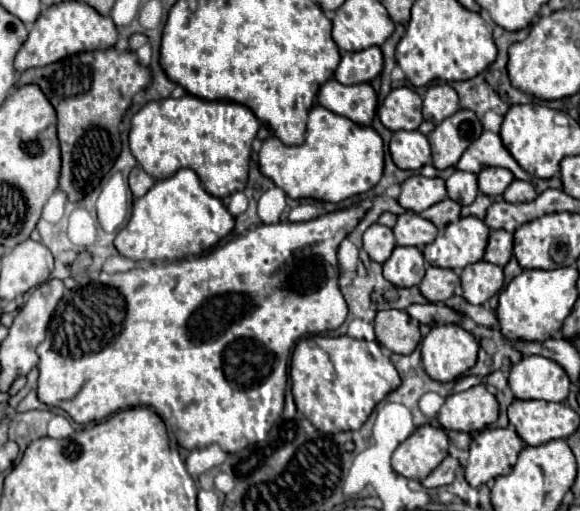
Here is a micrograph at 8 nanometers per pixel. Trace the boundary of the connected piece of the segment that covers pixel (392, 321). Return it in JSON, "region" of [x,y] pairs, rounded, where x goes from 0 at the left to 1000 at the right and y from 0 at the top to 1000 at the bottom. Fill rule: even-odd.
{"region":[[[657,607],[650,611],[643,638],[650,669],[681,693],[712,689],[726,665],[722,630],[698,607]]]}

